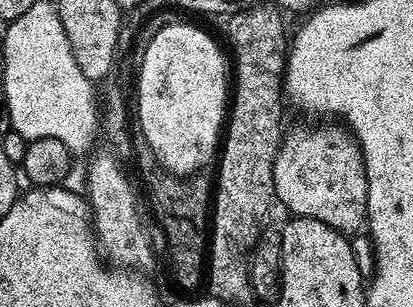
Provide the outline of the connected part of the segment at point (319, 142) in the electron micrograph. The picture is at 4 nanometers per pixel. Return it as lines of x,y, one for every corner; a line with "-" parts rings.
324,122
321,128
296,128
292,133
285,135
280,142
280,149
274,158
274,190
278,190
278,198
282,198
284,205
288,207
289,213
293,217
305,216
311,220
322,222
326,226
330,226
335,232
343,232
345,234
353,234
352,232
361,231
362,225
365,223
368,215
368,183
366,182
366,170
364,169
364,156
360,153
360,145
356,143
351,132
343,127
335,128
335,123

